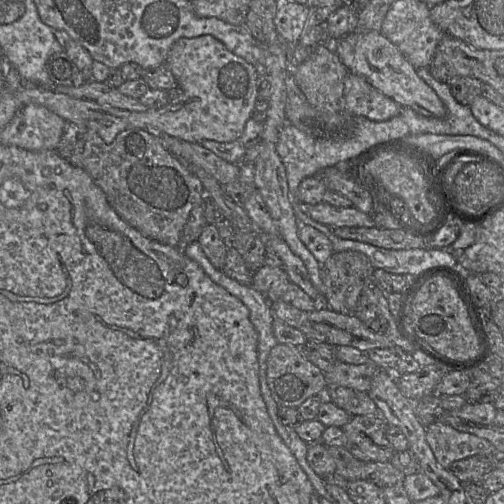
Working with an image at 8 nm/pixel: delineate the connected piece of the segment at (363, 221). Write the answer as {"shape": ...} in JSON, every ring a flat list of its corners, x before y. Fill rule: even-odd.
{"shape":[[326,202,306,206,307,214,316,222,329,227,374,227,372,215,354,206,336,207]]}

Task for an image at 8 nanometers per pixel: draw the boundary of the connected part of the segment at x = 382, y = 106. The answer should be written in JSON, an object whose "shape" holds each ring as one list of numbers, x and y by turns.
{"shape":[[348,72,344,83,345,112,373,121,389,120,400,114,402,106,370,84,363,76]]}

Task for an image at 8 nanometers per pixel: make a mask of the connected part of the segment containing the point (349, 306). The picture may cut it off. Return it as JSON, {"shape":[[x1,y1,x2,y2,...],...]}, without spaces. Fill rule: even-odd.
{"shape":[[358,251,334,252,321,265,324,304,335,312,354,314,365,281,373,275,369,258]]}

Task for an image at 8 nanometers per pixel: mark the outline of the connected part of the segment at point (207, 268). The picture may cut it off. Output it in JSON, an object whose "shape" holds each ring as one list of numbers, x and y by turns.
{"shape":[[199,241,190,243,184,253,189,259,197,262,213,282,240,299,249,309,250,320,258,333,259,372,261,369,267,369,269,353,278,344,273,333,275,316,271,304,252,286,243,285,216,269,206,257]]}

